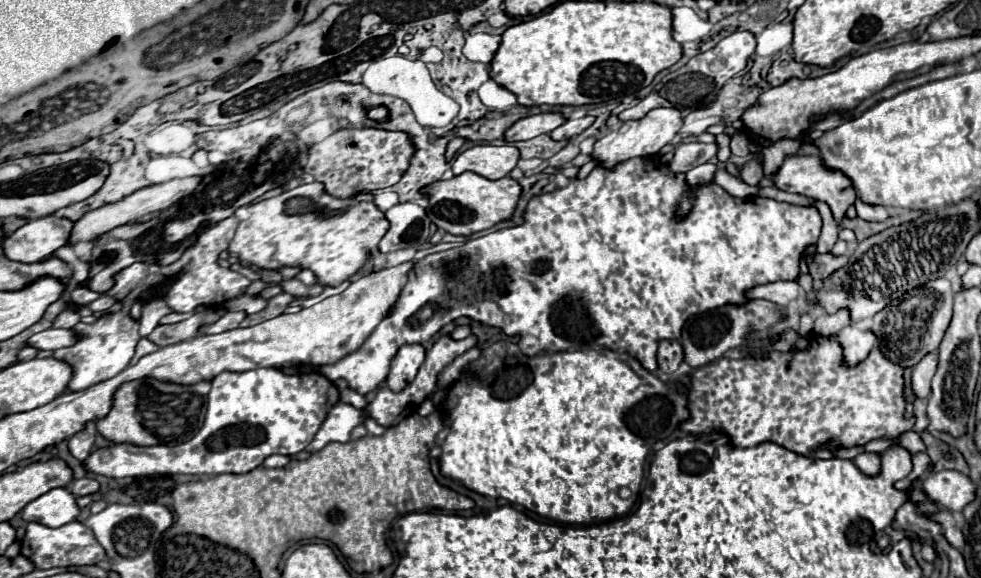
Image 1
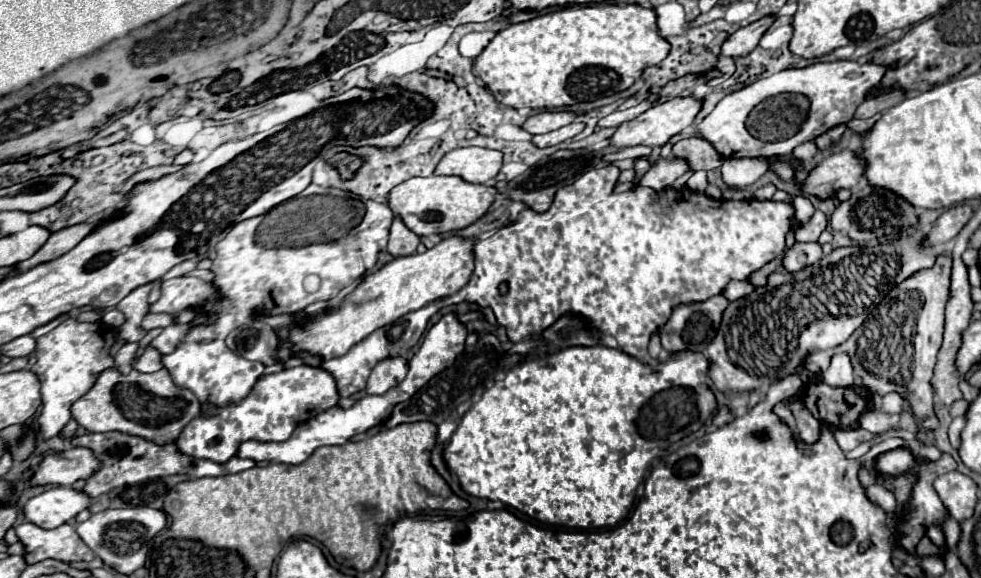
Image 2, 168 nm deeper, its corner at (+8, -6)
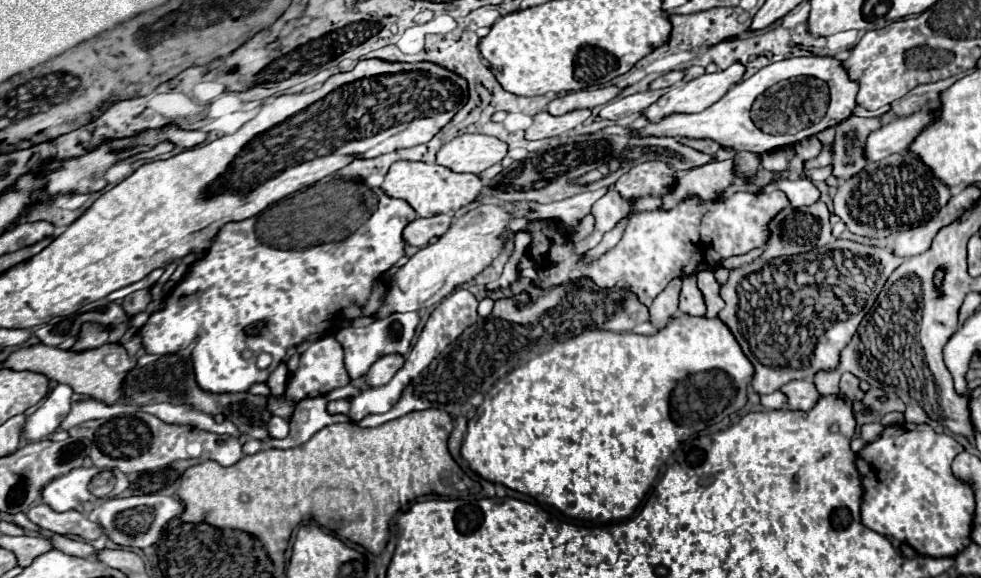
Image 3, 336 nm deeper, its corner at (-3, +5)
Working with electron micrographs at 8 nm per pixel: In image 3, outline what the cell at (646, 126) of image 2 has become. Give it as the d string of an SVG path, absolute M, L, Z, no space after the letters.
M740 63L730 65L724 71L716 73L704 73L698 79L678 83L670 87L666 95L662 95L656 103L652 103L646 111L644 117L650 123L658 123L664 117L672 113L698 113L714 105L734 83L742 79L744 67Z

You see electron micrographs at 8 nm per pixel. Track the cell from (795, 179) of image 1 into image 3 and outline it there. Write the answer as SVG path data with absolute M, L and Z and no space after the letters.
M918 111L910 117L892 119L890 123L882 125L878 131L872 131L864 147L866 161L880 161L892 153L904 151L912 143L912 139L918 135L918 131L922 131L922 127L932 123L934 117L936 113Z

